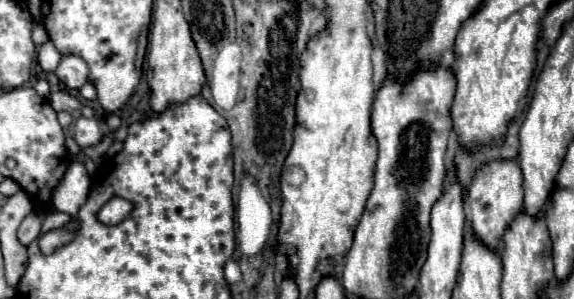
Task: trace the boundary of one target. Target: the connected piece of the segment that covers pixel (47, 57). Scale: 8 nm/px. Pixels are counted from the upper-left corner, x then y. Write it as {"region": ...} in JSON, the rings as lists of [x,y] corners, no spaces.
{"region":[[[50,41],[38,49],[38,63],[44,71],[56,71],[60,59],[62,59],[62,55],[54,49],[54,45]]]}

